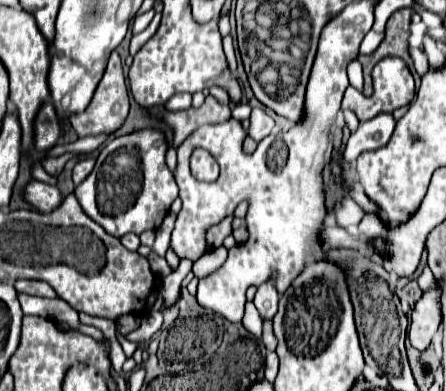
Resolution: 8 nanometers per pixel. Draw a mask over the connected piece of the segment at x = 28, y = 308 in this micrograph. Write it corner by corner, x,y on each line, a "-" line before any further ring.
19,294
19,302
23,308
23,314
33,314
33,316
41,316
41,318
51,318
55,322
63,322
69,328
89,334
95,340
103,340
103,332
93,328
93,326
85,326
79,322
77,310
73,310
65,300
61,298
39,298
39,296
29,296
29,294

